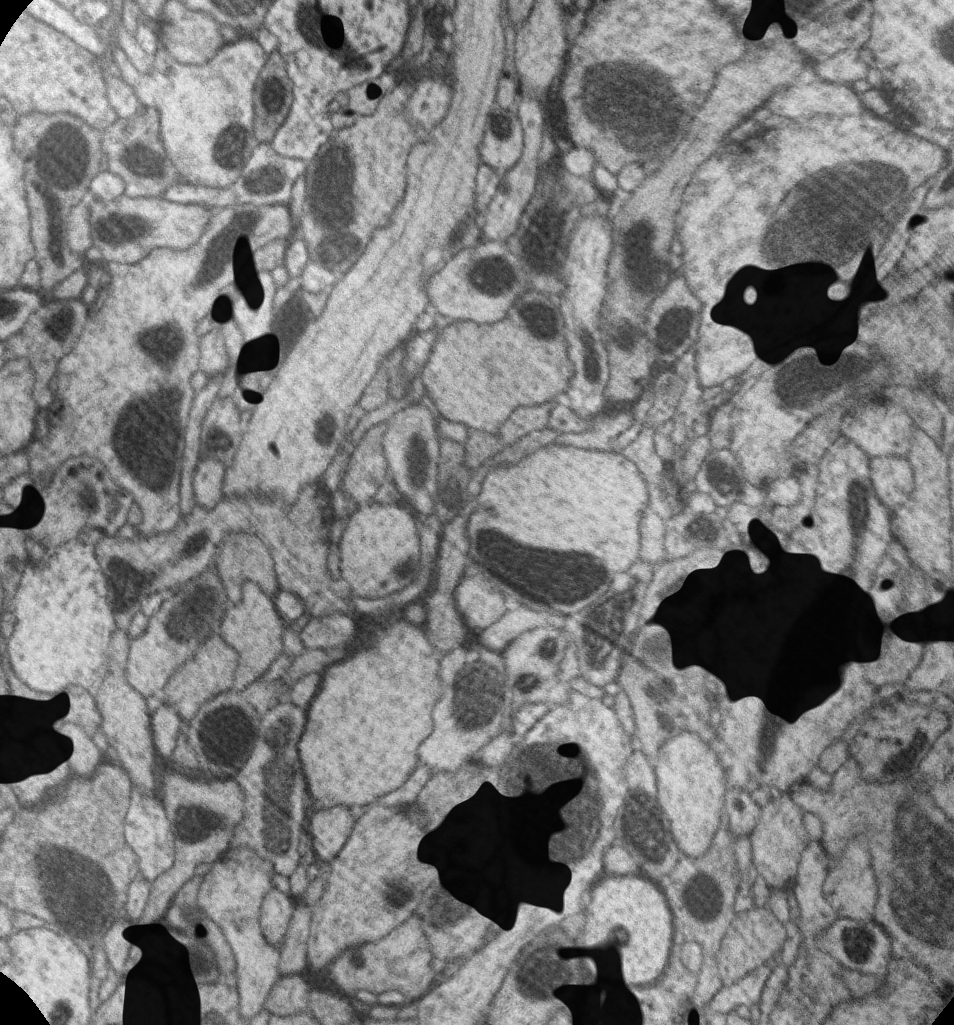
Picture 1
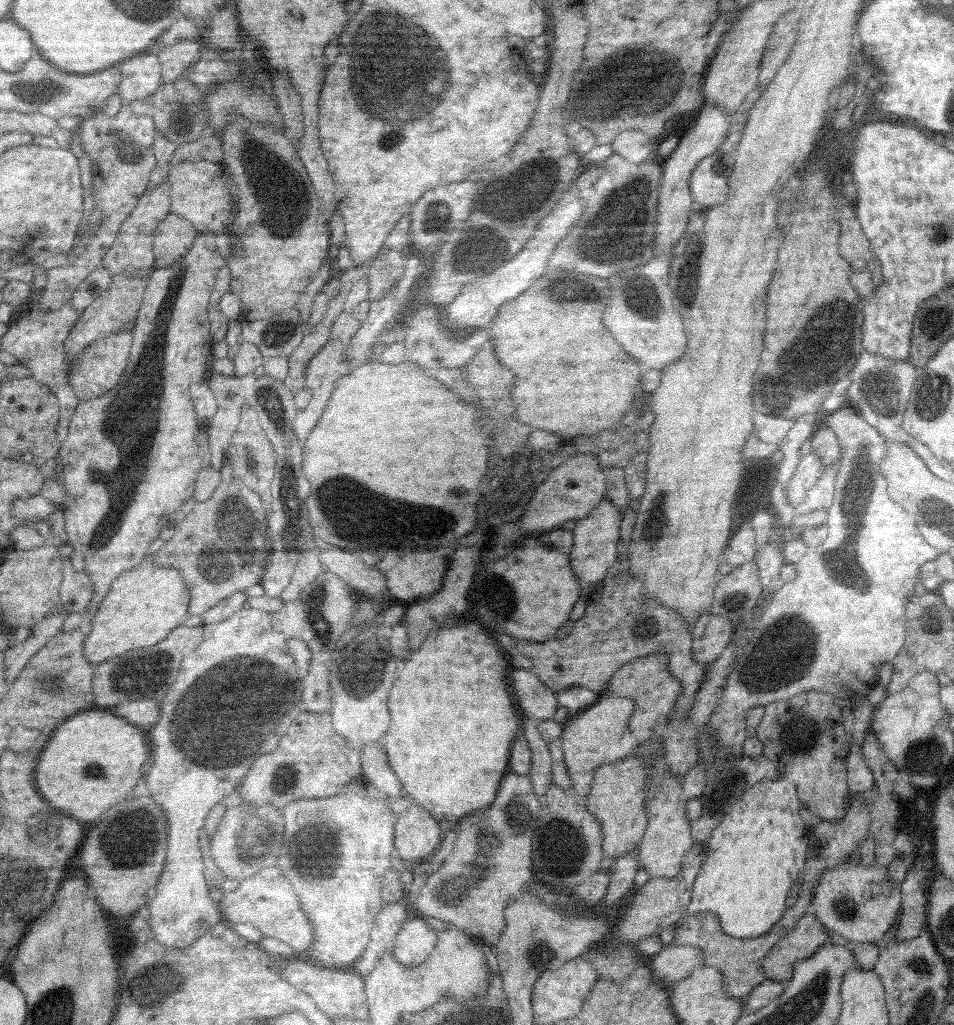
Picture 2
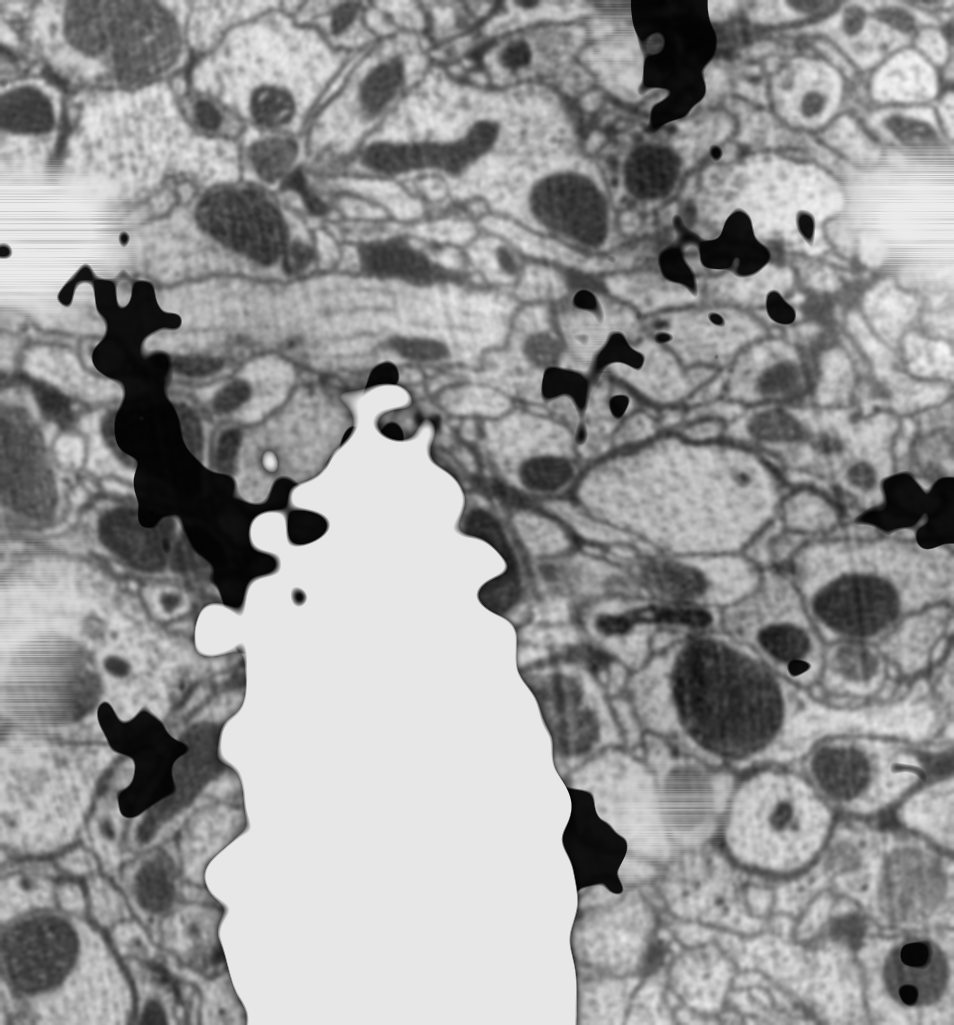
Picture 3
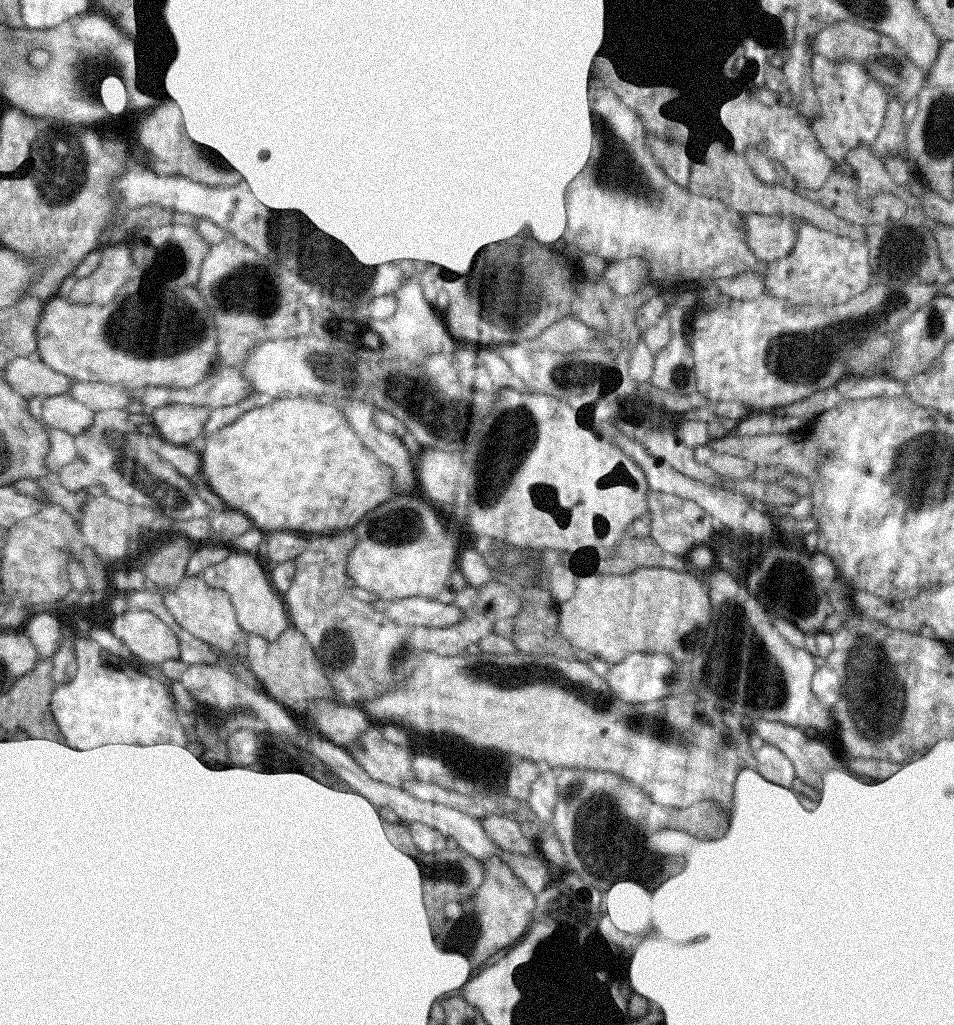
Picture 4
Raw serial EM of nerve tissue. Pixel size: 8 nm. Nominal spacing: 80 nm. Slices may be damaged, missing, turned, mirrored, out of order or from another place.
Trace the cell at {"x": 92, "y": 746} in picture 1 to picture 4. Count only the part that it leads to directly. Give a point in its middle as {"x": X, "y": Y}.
{"x": 43, "y": 630}

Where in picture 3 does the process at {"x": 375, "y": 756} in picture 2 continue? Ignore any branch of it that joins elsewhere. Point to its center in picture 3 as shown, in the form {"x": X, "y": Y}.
{"x": 761, "y": 550}

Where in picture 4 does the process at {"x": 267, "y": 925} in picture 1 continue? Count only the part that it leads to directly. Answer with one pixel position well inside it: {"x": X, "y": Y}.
{"x": 63, "y": 413}

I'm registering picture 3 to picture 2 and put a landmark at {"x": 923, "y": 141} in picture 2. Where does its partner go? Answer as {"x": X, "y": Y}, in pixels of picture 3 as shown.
{"x": 69, "y": 152}

